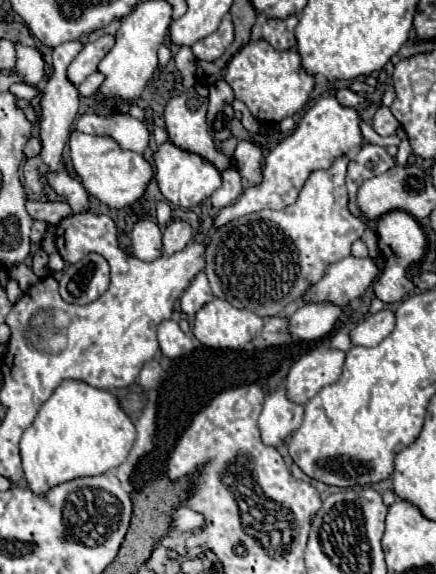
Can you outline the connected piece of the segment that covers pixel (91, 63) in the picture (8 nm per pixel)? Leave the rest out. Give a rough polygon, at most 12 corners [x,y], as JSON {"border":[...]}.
{"border":[[105,34],[85,44],[67,76],[79,86],[113,48],[115,36]]}

